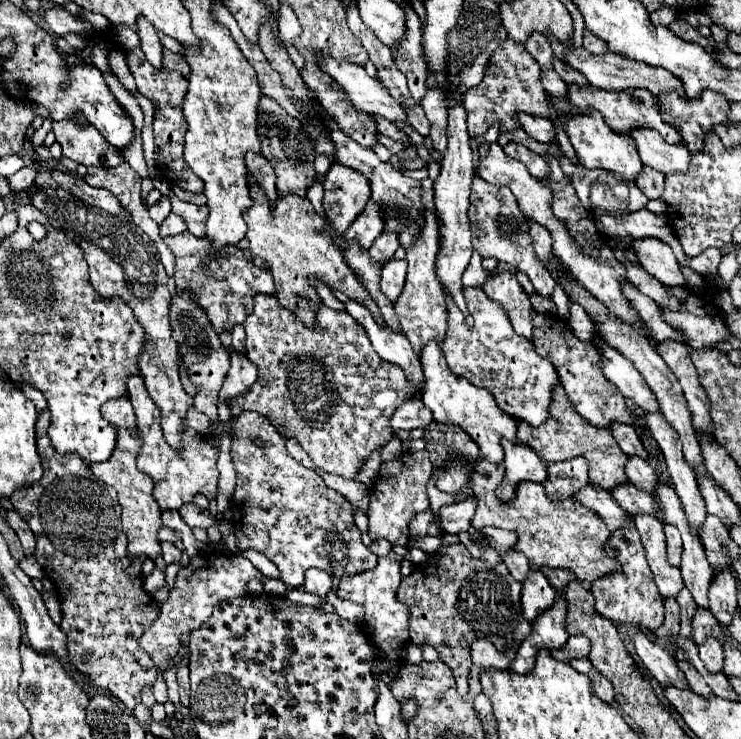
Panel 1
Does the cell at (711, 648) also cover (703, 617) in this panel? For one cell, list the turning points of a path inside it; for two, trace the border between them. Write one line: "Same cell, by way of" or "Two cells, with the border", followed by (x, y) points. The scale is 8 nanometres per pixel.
Two cells, with the border (698, 645), (701, 645), (708, 635), (713, 635), (715, 638), (718, 638), (720, 641), (722, 641)

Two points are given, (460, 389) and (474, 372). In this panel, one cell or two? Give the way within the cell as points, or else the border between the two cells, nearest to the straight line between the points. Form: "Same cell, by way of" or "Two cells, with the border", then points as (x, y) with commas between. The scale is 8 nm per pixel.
Two cells, with the border (442, 345), (449, 370), (453, 374), (469, 380), (475, 386), (486, 388), (495, 399), (500, 411), (516, 419)

